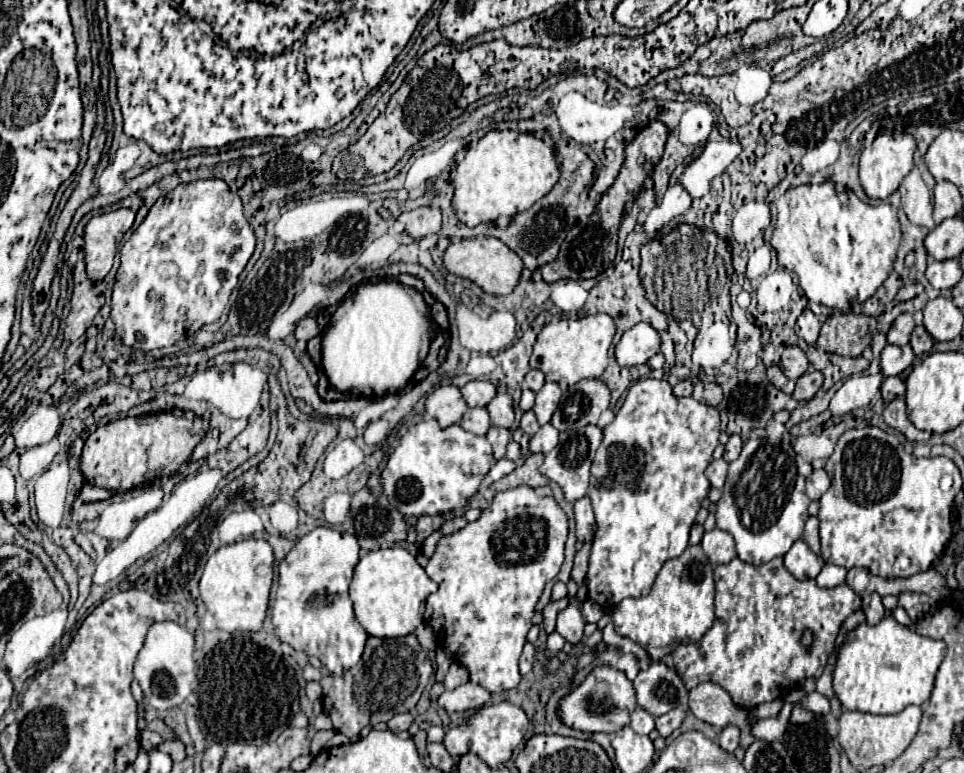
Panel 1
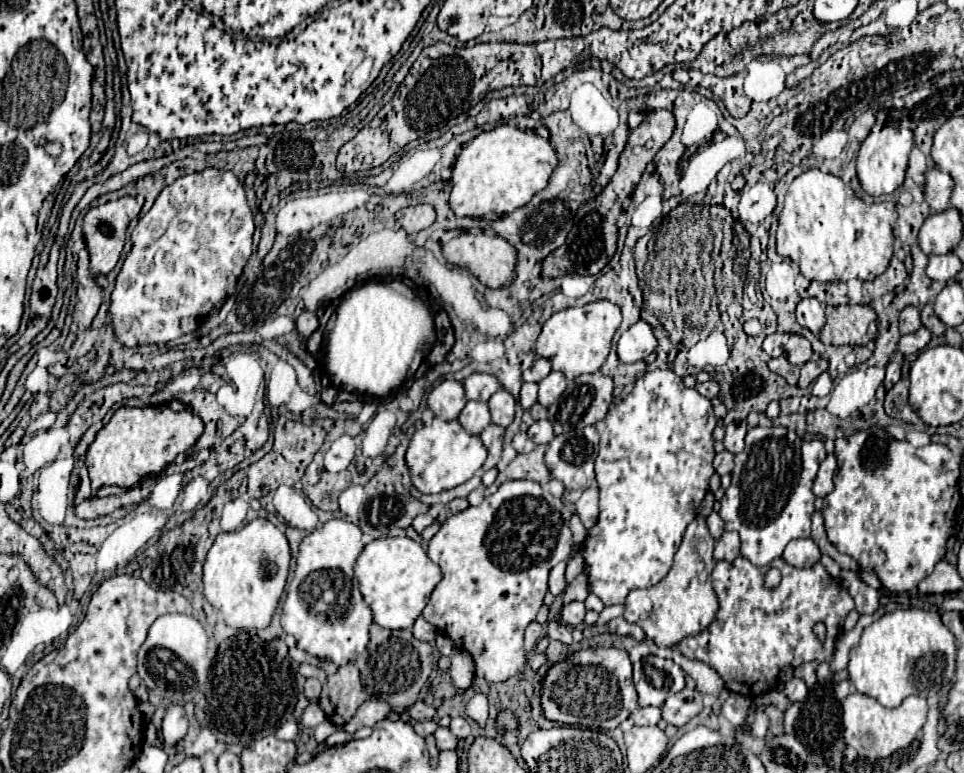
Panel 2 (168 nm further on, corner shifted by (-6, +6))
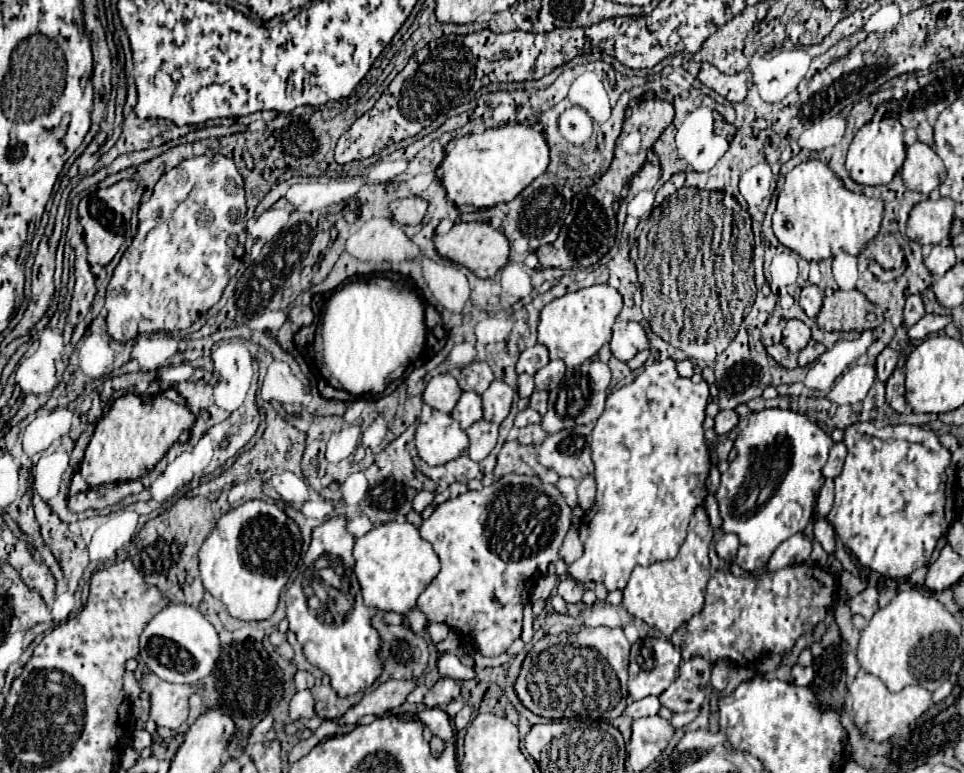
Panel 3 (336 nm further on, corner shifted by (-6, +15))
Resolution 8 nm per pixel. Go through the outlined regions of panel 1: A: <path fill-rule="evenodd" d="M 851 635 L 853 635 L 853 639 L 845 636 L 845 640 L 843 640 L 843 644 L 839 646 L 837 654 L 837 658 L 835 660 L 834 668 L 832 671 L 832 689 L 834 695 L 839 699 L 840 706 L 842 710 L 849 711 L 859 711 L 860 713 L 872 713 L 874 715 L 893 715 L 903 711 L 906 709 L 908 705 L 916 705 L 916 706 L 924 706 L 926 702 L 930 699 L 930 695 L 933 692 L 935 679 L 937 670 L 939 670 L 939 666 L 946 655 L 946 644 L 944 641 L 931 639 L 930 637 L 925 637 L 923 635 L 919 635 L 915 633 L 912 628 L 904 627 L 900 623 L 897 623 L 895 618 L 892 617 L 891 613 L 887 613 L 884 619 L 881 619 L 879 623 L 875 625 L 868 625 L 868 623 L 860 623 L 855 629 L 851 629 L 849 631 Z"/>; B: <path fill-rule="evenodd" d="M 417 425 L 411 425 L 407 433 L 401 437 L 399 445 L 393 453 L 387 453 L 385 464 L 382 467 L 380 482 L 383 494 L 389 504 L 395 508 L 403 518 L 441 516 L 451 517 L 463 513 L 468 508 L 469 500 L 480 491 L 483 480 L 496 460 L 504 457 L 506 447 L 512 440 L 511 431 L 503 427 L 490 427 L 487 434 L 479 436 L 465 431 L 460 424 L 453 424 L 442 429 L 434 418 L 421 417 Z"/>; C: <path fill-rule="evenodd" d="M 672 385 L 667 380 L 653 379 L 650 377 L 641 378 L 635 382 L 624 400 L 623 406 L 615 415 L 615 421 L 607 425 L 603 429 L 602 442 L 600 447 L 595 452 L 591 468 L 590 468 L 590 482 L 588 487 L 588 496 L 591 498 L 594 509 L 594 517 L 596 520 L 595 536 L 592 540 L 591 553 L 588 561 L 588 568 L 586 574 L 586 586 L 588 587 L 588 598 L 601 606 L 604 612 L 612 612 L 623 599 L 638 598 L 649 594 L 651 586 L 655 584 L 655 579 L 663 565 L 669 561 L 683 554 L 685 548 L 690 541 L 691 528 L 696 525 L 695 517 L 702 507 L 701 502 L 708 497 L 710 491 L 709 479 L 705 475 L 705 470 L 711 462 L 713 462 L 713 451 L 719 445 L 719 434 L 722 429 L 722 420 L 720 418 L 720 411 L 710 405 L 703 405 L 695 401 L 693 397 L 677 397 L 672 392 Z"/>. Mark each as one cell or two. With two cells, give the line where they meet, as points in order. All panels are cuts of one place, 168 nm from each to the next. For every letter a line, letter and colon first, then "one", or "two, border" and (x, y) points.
A: one
B: two, border (484, 436), (492, 448), (492, 454), (496, 459)
C: one

